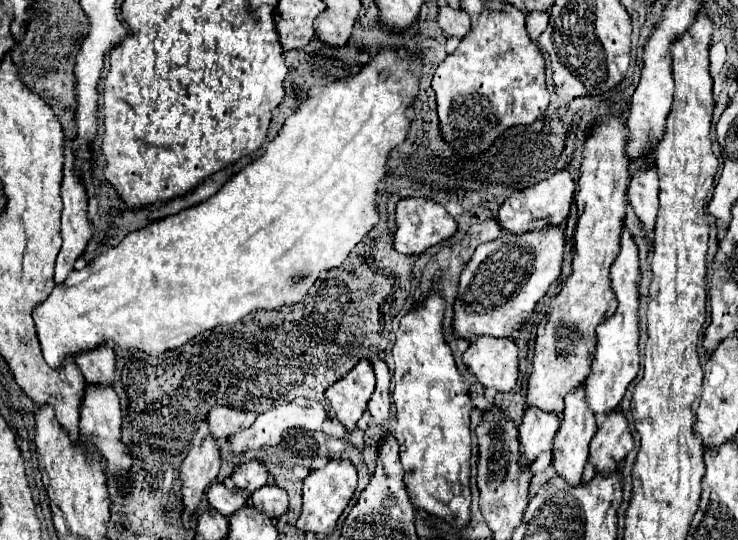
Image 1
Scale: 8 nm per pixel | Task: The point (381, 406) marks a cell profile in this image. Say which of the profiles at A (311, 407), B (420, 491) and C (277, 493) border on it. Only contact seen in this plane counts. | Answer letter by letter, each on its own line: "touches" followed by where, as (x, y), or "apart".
A: apart
B: touches (391, 388)
C: apart

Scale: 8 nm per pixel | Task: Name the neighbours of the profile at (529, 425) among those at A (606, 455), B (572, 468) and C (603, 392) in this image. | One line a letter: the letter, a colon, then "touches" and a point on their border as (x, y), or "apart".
A: apart
B: touches (555, 434)
C: apart

